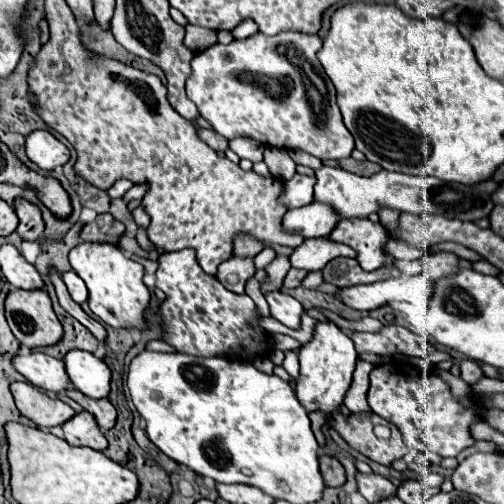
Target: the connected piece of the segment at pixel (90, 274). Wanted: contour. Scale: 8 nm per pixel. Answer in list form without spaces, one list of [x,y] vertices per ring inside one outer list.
[[[80,243],[70,251],[70,265],[72,271],[64,273],[62,281],[72,301],[82,305],[88,299],[90,311],[114,329],[148,329],[144,313],[150,305],[150,291],[142,283],[144,269],[140,263],[126,257],[120,247],[110,243]]]

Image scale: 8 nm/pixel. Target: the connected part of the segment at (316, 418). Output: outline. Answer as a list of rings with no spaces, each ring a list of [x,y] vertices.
[[[314,411],[309,414],[309,418],[311,421],[311,427],[316,437],[316,440],[319,446],[322,447],[325,444],[325,437],[321,431],[321,426],[326,423],[324,415],[322,415],[320,411]]]

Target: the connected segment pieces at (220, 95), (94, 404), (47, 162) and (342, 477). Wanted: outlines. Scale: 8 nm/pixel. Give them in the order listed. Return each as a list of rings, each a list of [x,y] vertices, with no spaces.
[[[284,31],[272,37],[256,33],[244,41],[232,41],[230,45],[216,43],[192,59],[186,93],[196,103],[200,115],[206,117],[214,131],[226,139],[252,137],[264,145],[280,149],[302,149],[318,159],[350,157],[354,151],[354,137],[342,123],[332,81],[316,59],[320,47],[322,39],[318,35],[302,35],[294,31]]]
[[[68,389],[66,395],[72,401],[76,401],[84,411],[88,411],[90,415],[94,415],[96,423],[104,431],[108,431],[108,429],[114,427],[114,423],[116,423],[116,409],[114,409],[114,405],[108,399],[88,399],[86,395],[80,395],[80,391],[76,391],[76,389]]]
[[[34,131],[32,135],[28,135],[26,153],[30,161],[34,161],[44,171],[62,167],[70,159],[68,147],[62,141],[58,141],[50,131]]]
[[[322,455],[320,457],[320,471],[324,475],[324,481],[328,487],[340,487],[346,483],[346,471],[340,465],[338,459],[330,457],[330,455]]]

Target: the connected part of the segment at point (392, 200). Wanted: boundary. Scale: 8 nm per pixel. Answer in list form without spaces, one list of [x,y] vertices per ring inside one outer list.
[[[340,167],[316,169],[314,199],[332,205],[342,217],[368,217],[380,207],[392,207],[404,213],[436,213],[462,221],[478,221],[482,217],[488,217],[494,207],[488,193],[480,193],[478,189],[468,185],[446,183],[436,177],[414,177],[388,171],[380,171],[374,177],[360,177]]]

